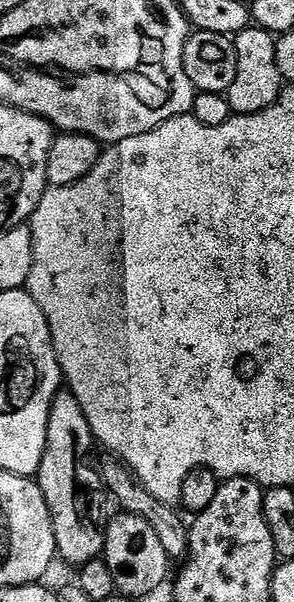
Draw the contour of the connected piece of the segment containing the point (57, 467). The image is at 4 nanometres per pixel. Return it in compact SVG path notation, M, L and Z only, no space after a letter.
M68 392L57 393L51 404L47 420L47 444L35 481L51 512L60 561L70 562L74 568L87 565L93 558L102 557L105 549L103 527L107 522L107 491L100 469L95 462L93 466L93 446L95 439L87 424L87 416L83 416L83 408L79 408L79 400L75 400L75 396Z

